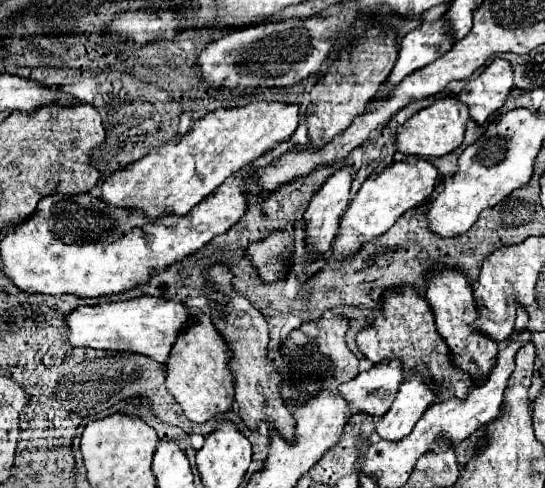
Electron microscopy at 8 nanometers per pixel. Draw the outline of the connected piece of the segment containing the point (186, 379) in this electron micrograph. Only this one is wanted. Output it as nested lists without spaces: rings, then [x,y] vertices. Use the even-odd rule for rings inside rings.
[[[197,315],[197,319],[185,329],[185,333],[177,337],[167,361],[167,389],[177,399],[189,421],[205,423],[215,415],[233,409],[235,389],[233,373],[227,369],[229,357],[229,345],[217,333],[211,317],[207,315]]]

